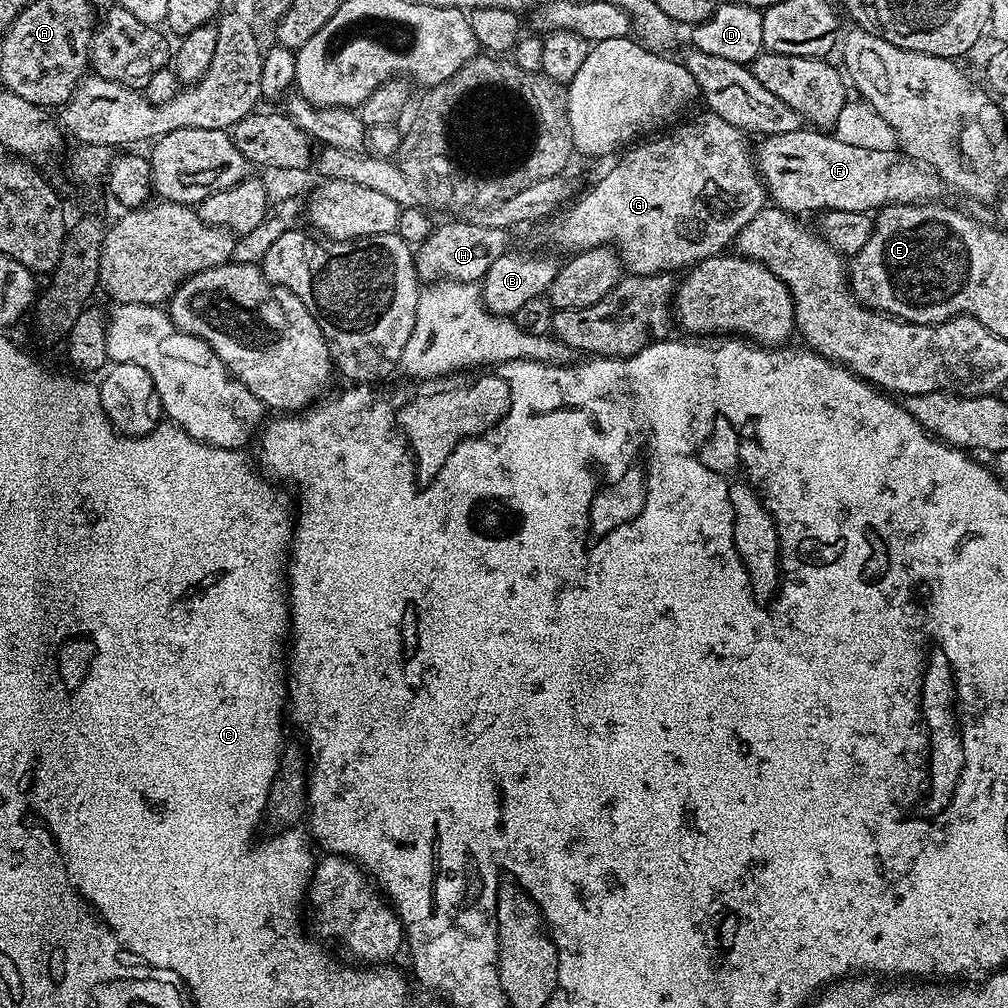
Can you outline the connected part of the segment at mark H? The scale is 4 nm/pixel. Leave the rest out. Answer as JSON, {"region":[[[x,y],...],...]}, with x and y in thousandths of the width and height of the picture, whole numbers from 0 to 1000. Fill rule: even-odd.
{"region":[[[462,216],[437,221],[430,227],[427,236],[412,247],[413,272],[418,279],[453,278],[459,282],[479,279],[482,268],[505,249],[505,231],[498,226],[470,224]]]}

